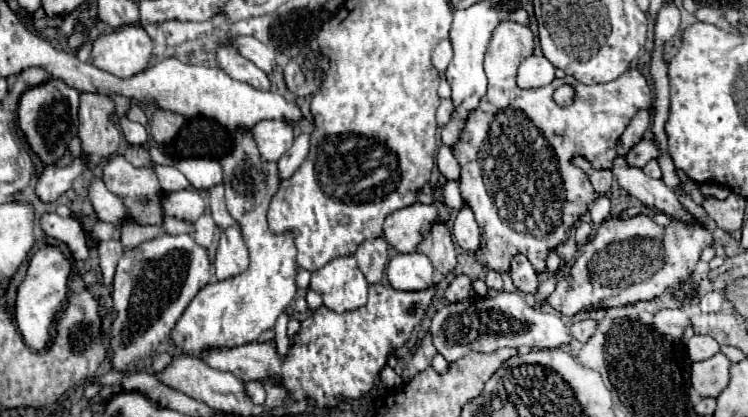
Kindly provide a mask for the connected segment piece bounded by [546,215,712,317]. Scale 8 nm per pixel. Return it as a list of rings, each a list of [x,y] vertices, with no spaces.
[[[638,215],[626,221],[612,217],[600,223],[594,237],[580,247],[568,275],[560,279],[556,291],[546,303],[570,317],[584,311],[652,301],[674,283],[688,277],[694,271],[702,249],[710,243],[712,233],[704,225],[702,229],[690,229],[678,225],[678,221],[670,221],[666,227],[660,227],[648,215]]]

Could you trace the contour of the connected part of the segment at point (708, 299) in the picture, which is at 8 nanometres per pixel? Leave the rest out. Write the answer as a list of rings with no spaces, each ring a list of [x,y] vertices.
[[[712,291],[702,297],[700,309],[702,309],[702,313],[716,313],[716,311],[722,311],[724,303],[726,303],[724,291]]]

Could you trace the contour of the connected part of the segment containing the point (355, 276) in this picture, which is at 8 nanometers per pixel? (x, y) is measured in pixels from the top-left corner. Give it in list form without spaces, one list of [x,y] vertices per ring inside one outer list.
[[[352,255],[336,257],[312,273],[310,289],[336,313],[358,309],[368,301],[368,281]]]

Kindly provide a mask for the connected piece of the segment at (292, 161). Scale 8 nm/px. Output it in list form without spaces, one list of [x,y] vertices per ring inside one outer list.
[[[300,133],[296,139],[294,139],[294,145],[278,159],[278,169],[280,169],[280,177],[286,179],[290,177],[300,165],[302,161],[306,159],[310,151],[310,133]]]

